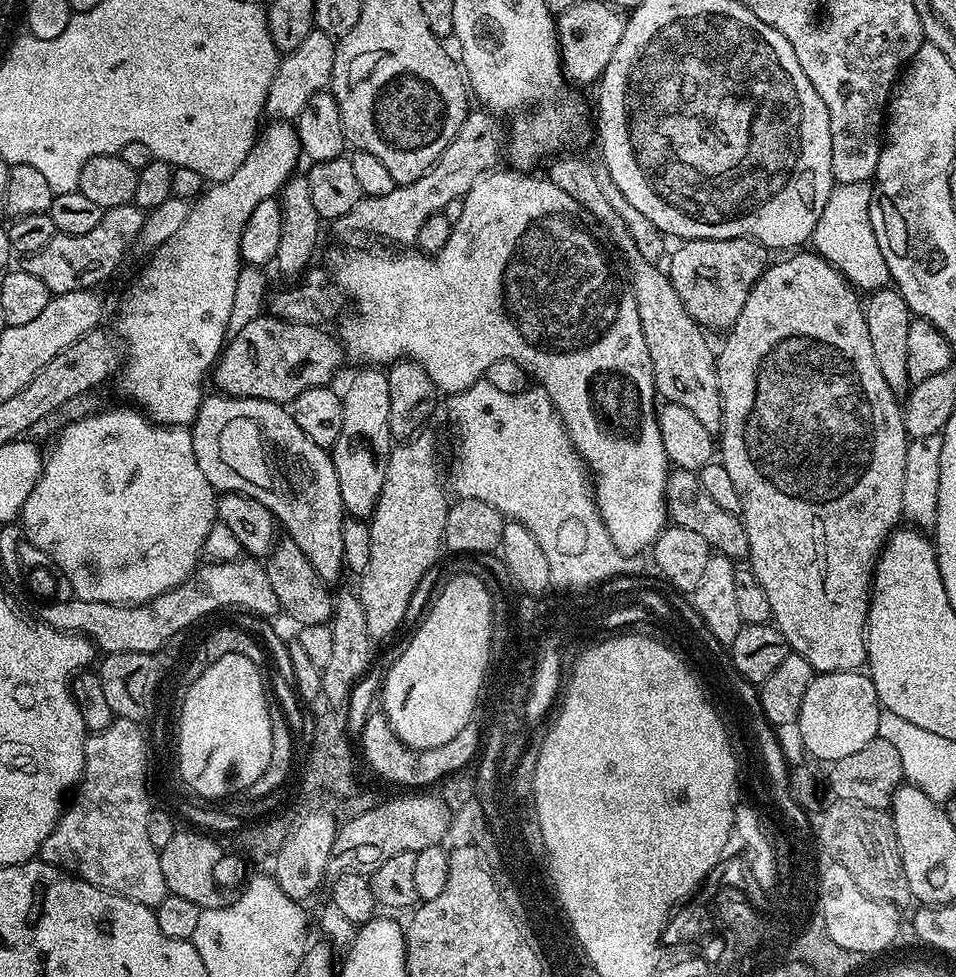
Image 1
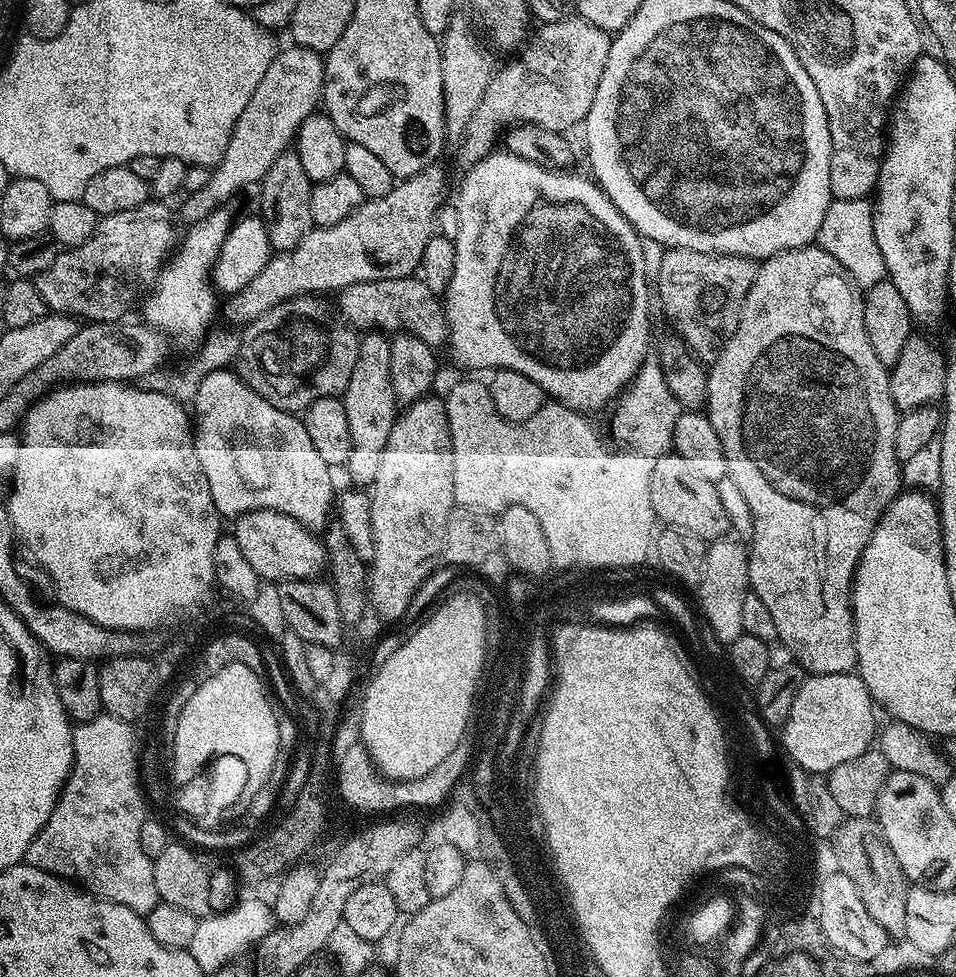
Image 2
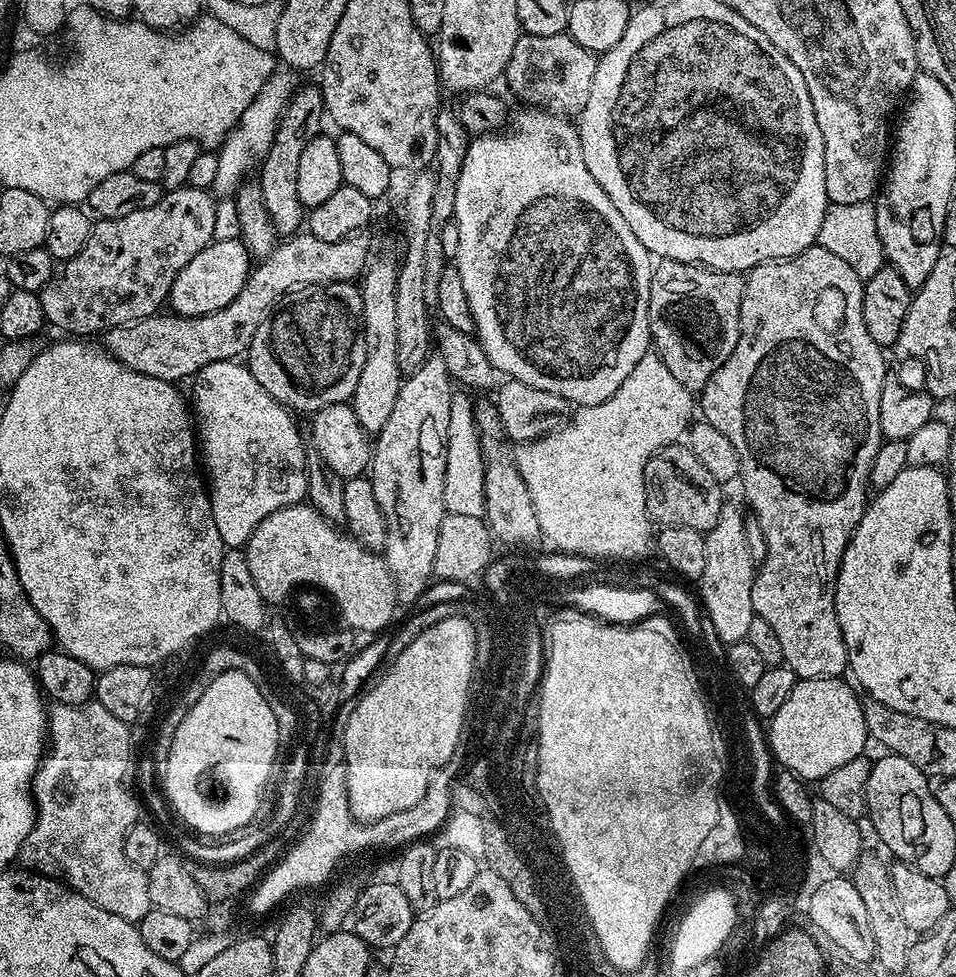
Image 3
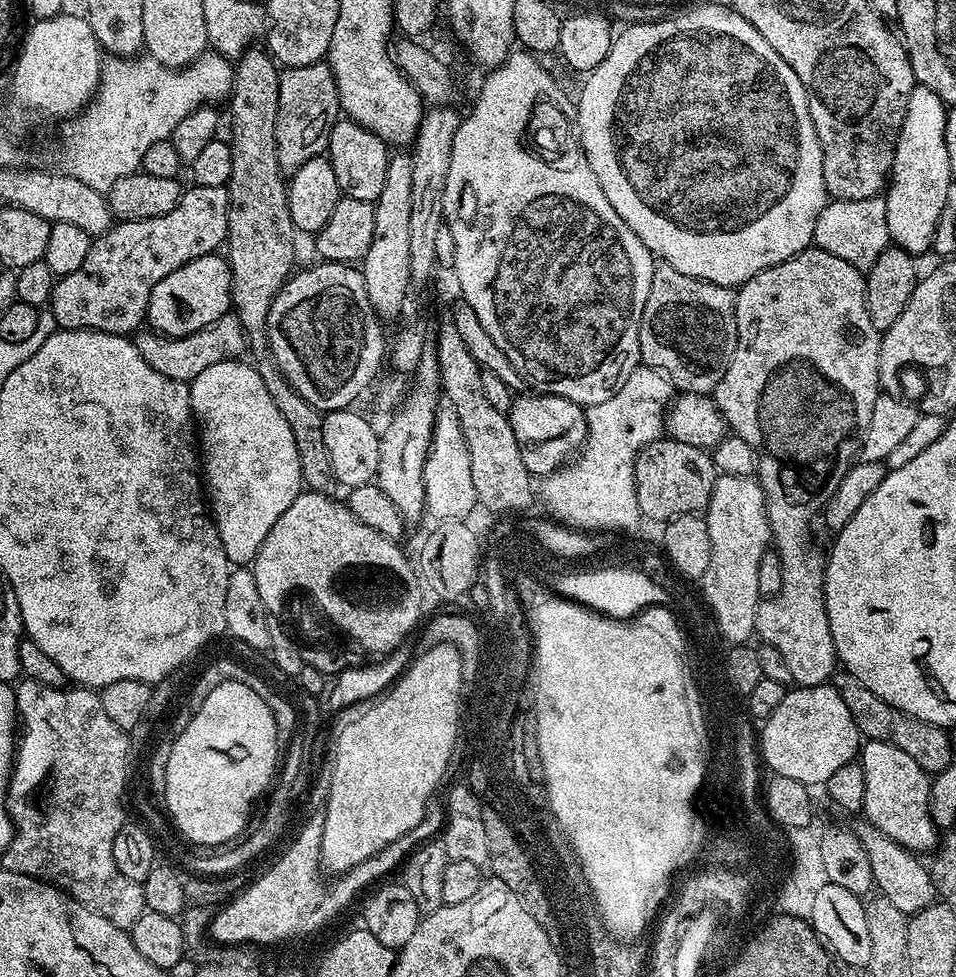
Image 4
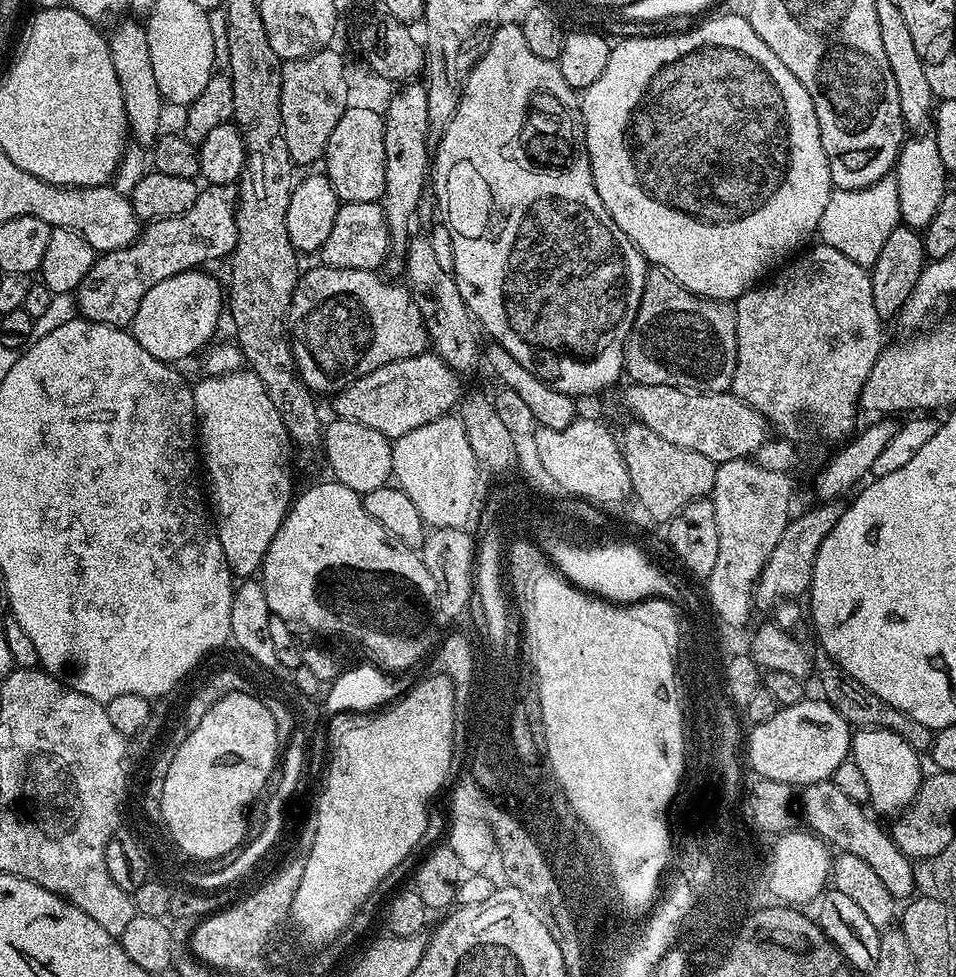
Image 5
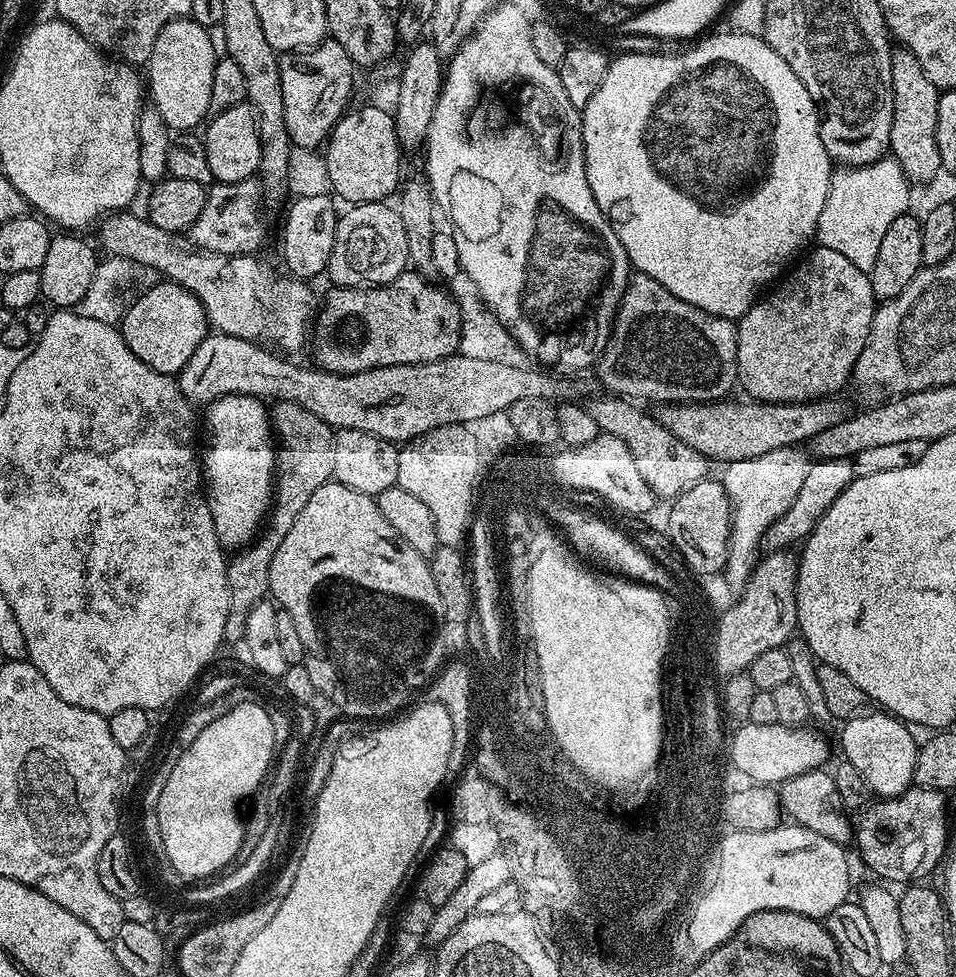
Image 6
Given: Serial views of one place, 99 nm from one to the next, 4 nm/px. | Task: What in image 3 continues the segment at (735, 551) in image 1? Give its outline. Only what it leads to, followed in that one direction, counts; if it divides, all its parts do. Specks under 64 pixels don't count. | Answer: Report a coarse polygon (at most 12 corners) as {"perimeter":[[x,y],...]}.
{"perimeter":[[671,444],[646,462],[648,519],[705,534],[725,489]]}

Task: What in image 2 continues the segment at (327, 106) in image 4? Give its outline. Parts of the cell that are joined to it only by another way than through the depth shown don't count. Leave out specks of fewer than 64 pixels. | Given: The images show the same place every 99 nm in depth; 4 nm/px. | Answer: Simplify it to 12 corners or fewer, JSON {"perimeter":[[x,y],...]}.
{"perimeter":[[294,150],[278,154],[258,185],[273,253],[314,227],[313,181]]}

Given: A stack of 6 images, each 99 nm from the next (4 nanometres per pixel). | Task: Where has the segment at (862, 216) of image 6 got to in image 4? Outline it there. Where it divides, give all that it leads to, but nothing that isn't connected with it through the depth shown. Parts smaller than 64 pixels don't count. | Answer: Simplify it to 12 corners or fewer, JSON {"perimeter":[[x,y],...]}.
{"perimeter":[[883,195],[829,199],[812,244],[861,270],[890,247]]}

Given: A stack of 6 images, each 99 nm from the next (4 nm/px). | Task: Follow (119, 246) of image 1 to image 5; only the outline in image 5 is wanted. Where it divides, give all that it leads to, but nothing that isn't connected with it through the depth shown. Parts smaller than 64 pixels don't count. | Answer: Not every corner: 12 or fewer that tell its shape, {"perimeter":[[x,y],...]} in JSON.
{"perimeter":[[236,184],[97,255],[81,317],[127,329],[150,286],[231,257]]}

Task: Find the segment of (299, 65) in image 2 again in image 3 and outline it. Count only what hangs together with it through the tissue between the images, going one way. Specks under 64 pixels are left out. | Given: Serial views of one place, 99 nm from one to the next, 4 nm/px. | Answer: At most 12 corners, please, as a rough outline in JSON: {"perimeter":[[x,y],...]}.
{"perimeter":[[277,70],[219,145],[210,189],[235,197],[264,161],[297,73]]}

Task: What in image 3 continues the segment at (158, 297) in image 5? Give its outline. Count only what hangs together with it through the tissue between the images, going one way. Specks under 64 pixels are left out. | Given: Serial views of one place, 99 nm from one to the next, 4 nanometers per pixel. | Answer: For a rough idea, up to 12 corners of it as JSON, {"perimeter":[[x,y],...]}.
{"perimeter":[[213,239],[170,293],[175,315],[238,298],[254,260],[243,240]]}

